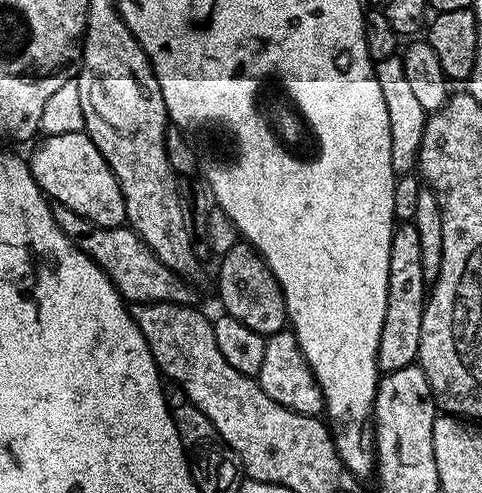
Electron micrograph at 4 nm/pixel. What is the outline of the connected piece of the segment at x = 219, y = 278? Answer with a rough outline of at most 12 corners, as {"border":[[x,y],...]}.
{"border":[[251,244],[219,257],[227,315],[265,338],[288,311],[274,274]]}

